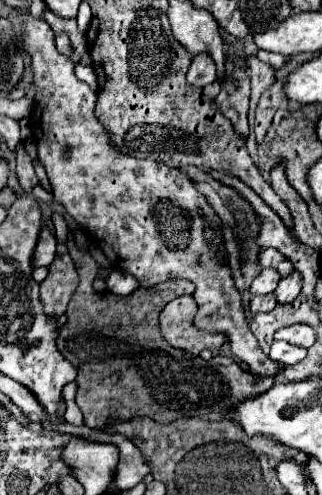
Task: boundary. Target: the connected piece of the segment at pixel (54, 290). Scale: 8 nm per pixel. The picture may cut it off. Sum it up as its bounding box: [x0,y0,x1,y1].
[41,243,79,317]

